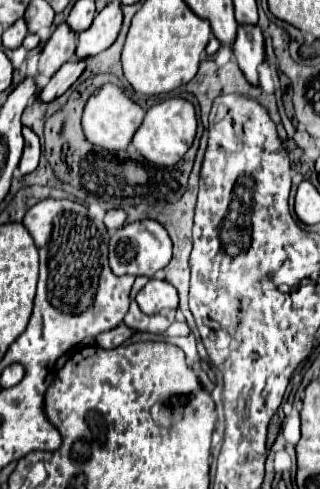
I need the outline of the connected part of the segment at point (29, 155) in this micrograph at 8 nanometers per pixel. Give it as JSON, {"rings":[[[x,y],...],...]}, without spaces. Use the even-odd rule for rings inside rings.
{"rings":[[[23,127],[23,139],[25,139],[25,149],[23,149],[23,157],[21,157],[21,163],[19,163],[19,171],[23,175],[27,175],[39,163],[41,143],[39,143],[39,137],[29,127]]]}

